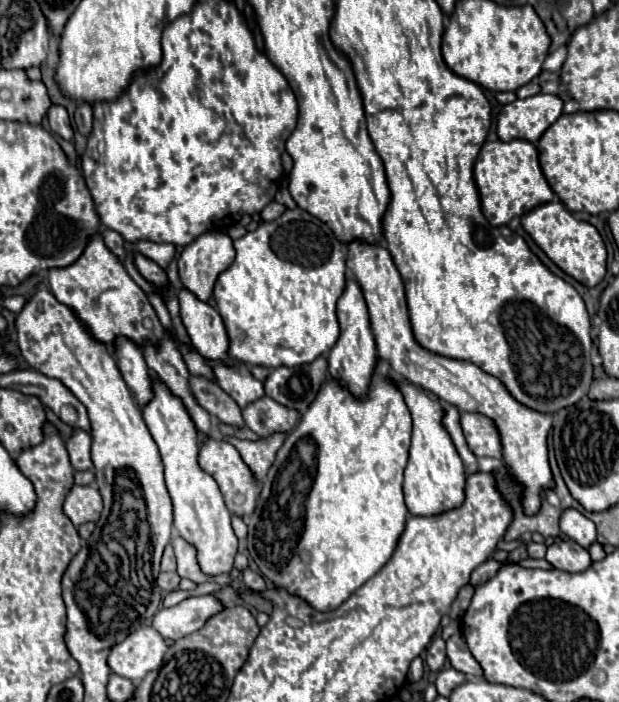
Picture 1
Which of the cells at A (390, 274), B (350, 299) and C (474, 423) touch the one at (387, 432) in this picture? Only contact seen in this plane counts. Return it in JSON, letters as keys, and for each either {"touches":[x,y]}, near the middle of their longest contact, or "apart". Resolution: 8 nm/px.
{"A":{"touches":[389,365]},"B":{"touches":[349,389]},"C":"apart"}

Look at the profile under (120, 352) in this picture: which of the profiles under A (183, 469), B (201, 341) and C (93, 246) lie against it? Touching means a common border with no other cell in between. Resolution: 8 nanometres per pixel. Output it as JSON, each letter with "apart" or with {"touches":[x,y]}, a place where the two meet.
{"A":{"touches":[152,389]},"B":"apart","C":{"touches":[126,337]}}

